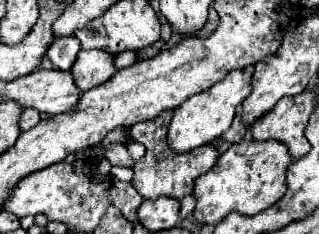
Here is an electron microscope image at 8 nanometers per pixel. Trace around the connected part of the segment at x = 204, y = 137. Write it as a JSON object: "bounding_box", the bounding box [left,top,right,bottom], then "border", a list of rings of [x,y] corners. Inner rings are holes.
{"bounding_box":[167,69,251,153],"border":[[[237,69],[237,71],[231,71],[223,81],[215,83],[211,89],[189,97],[181,107],[173,111],[173,119],[167,135],[169,147],[175,153],[187,153],[201,145],[209,145],[213,139],[221,137],[231,127],[231,121],[235,117],[235,107],[249,93],[251,93],[251,77],[243,69]]]}

